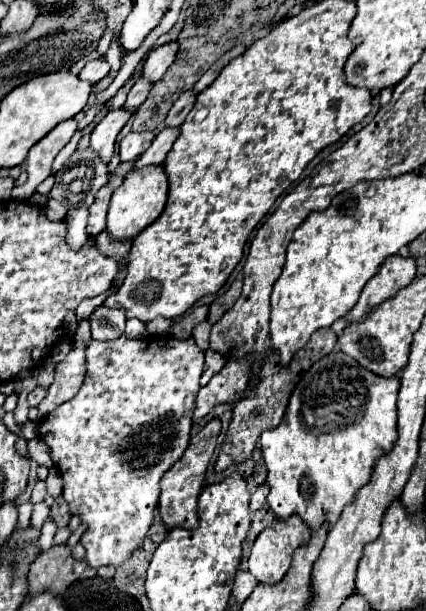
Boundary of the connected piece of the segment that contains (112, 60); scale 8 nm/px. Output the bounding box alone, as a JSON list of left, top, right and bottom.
[105,38,123,80]

